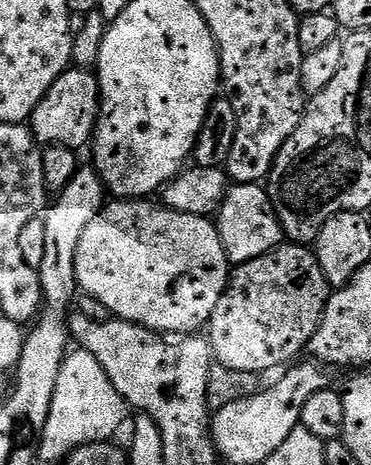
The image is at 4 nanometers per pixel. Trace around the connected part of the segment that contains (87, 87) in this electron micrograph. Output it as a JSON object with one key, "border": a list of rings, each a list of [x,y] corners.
{"border":[[[70,68],[51,84],[47,96],[35,108],[31,119],[33,137],[45,146],[82,148],[90,145],[97,128],[99,113],[99,87],[96,73],[85,68]]]}

